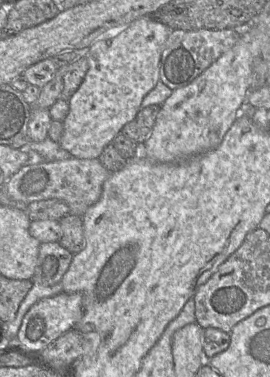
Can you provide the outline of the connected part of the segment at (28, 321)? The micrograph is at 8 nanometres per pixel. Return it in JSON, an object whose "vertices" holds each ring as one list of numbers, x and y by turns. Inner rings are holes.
{"vertices":[[61,292,55,296,41,299,25,314,17,334,18,348,29,354,37,354,49,344,74,328,83,315,83,299,79,293]]}

